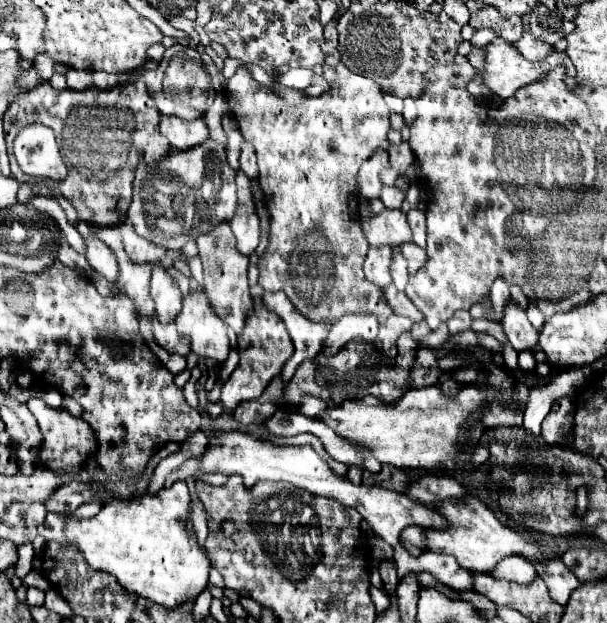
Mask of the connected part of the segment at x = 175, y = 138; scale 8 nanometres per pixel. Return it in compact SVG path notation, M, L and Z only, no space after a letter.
M160 115L160 131L174 149L188 149L208 139L208 127L202 119L184 121L176 115Z

